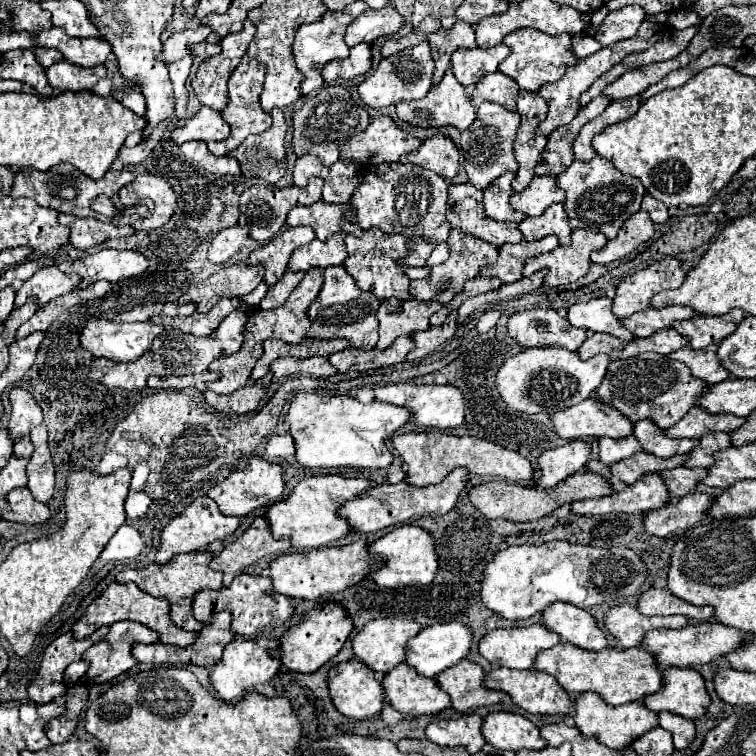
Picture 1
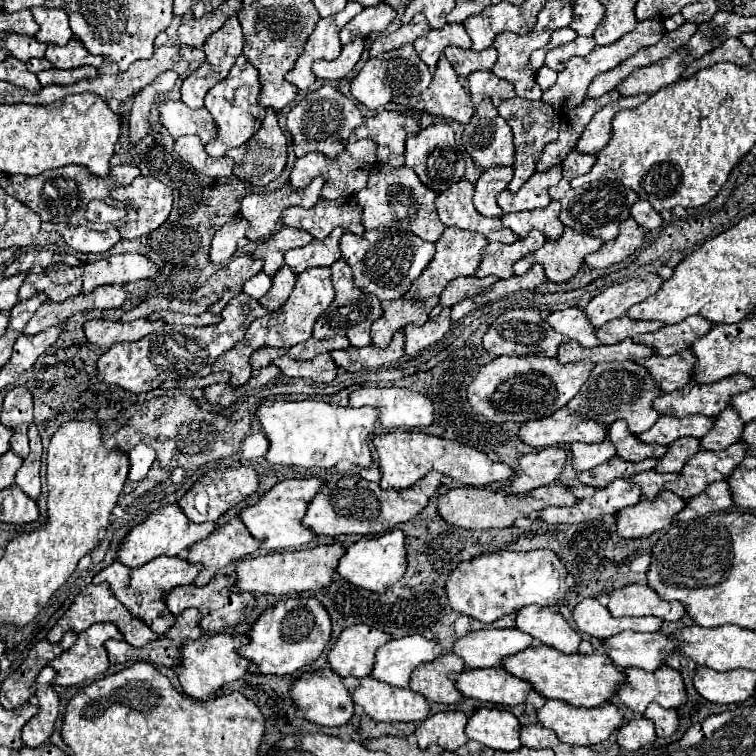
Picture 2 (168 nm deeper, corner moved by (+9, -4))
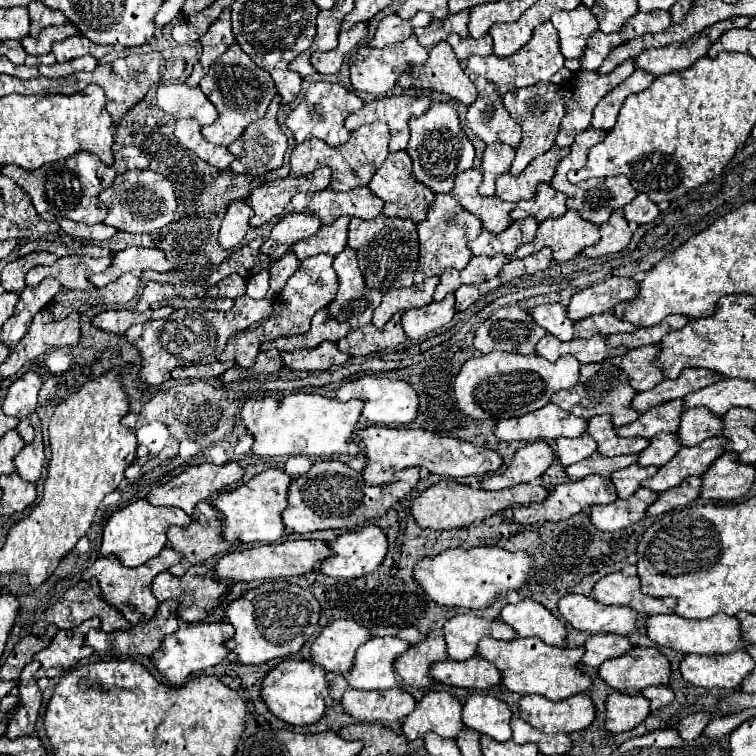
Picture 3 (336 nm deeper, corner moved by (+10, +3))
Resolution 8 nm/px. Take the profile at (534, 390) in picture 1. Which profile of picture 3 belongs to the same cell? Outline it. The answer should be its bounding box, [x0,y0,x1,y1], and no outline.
[454,350,580,420]

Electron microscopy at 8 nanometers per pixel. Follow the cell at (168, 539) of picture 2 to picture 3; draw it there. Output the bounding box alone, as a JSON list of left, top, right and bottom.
[100,498,192,566]

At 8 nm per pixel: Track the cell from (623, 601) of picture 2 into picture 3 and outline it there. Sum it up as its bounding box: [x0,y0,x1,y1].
[594,572,676,614]

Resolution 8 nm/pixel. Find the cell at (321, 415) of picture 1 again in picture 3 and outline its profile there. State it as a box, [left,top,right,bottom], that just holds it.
[242,394,362,456]

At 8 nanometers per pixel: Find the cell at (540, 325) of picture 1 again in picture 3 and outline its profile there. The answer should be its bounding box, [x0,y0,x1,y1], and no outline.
[474,306,548,354]

